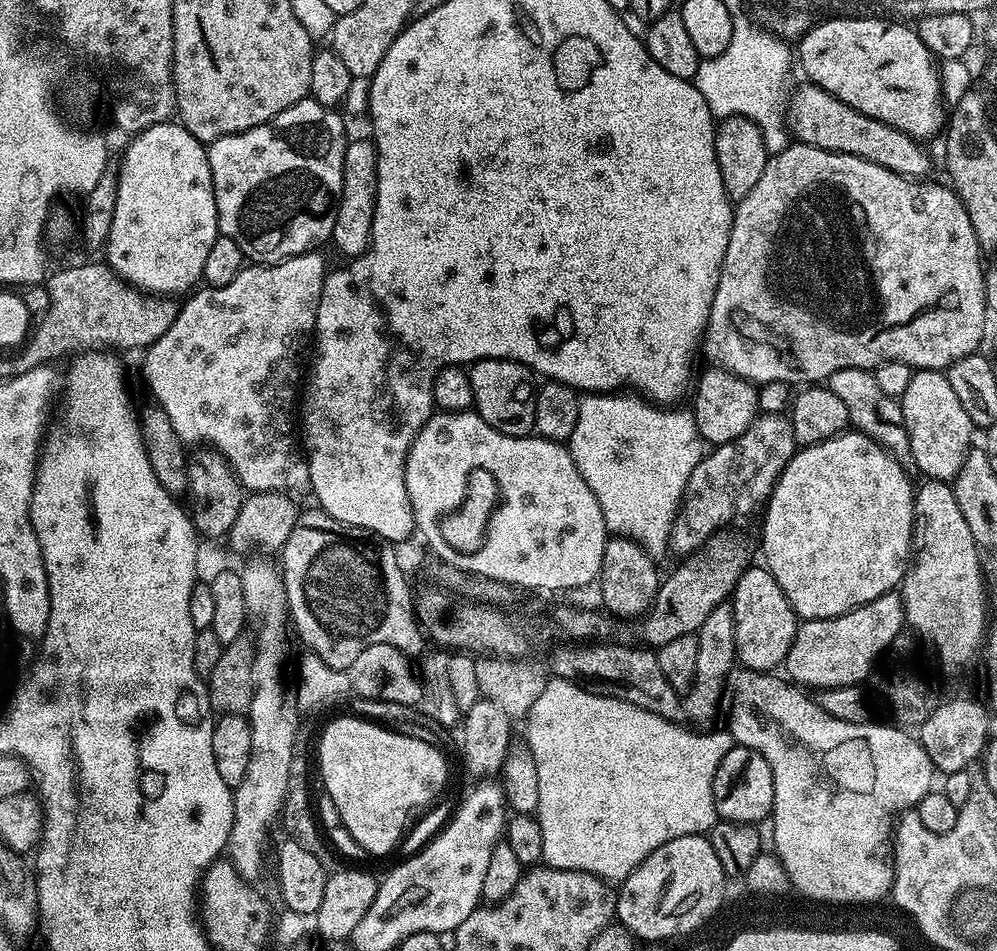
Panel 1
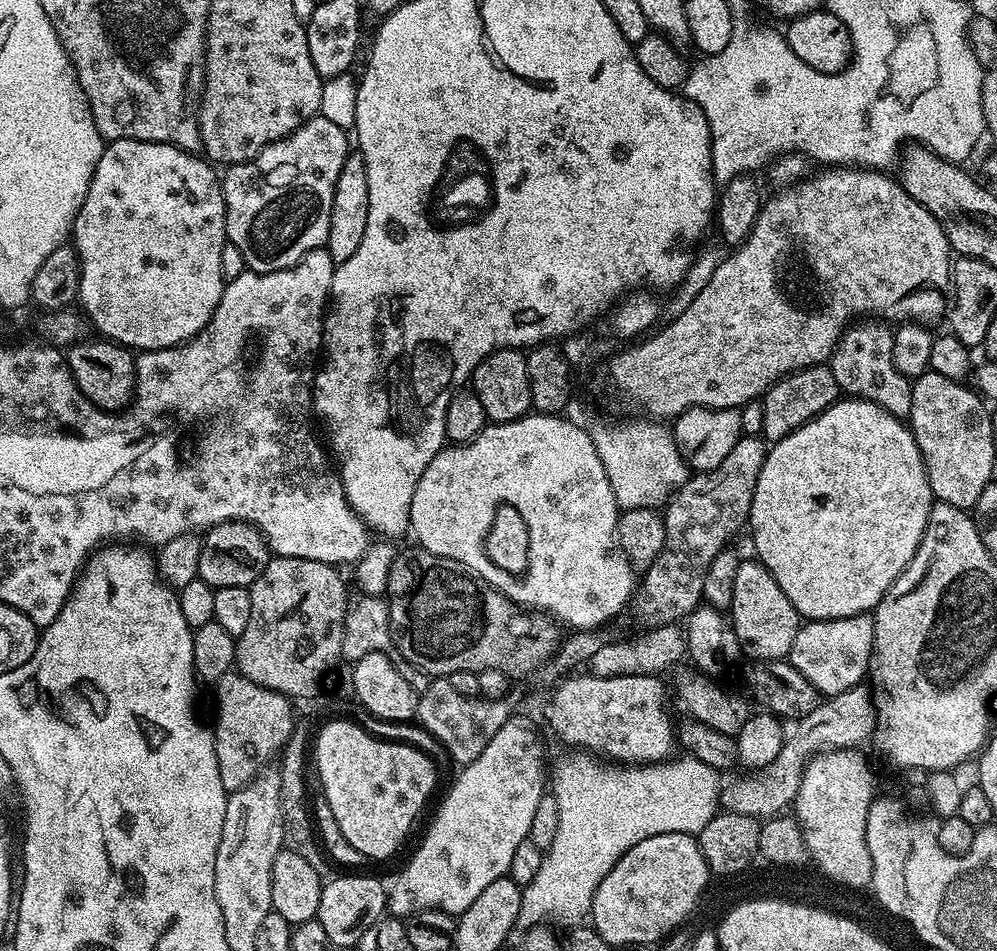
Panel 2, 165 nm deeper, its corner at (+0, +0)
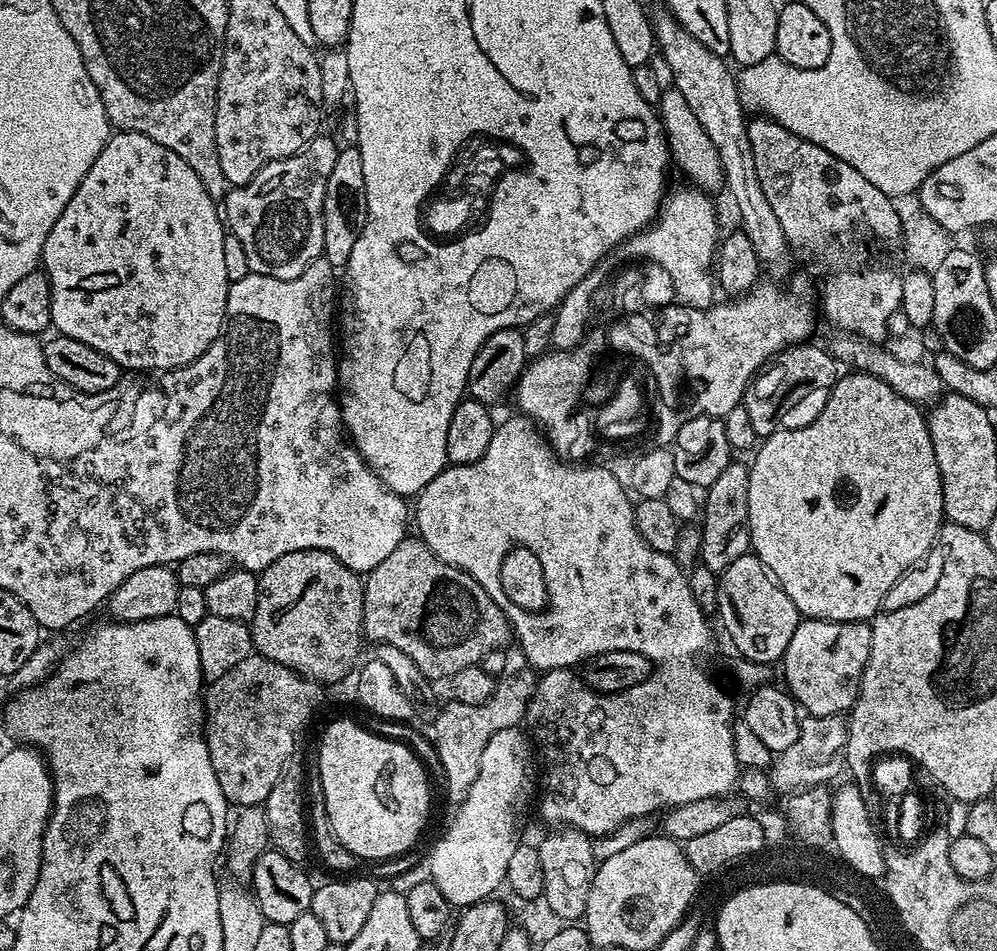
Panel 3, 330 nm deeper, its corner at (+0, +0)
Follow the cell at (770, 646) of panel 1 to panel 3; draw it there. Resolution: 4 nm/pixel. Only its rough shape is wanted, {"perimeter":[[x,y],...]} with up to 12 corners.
{"perimeter":[[755,554],[718,576],[745,660],[783,661],[799,610]]}

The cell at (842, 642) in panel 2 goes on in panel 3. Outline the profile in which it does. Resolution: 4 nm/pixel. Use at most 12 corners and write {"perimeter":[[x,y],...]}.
{"perimeter":[[801,619],[783,683],[808,716],[855,704],[871,623]]}

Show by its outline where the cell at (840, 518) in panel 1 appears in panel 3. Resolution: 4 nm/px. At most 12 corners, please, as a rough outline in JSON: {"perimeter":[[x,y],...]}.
{"perimeter":[[853,371],[751,460],[751,551],[862,620],[937,543],[925,413]]}

